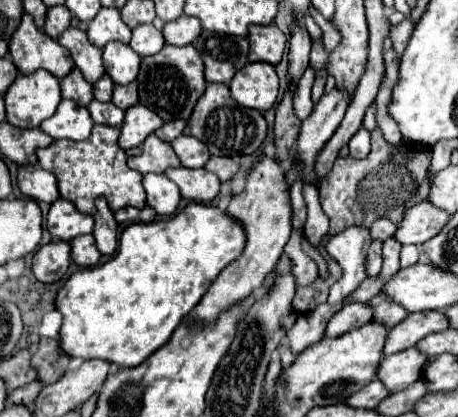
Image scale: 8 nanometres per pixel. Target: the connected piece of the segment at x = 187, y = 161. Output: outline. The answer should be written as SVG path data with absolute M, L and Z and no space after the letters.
M180 135L176 141L172 141L172 147L178 159L182 161L182 165L188 169L200 169L210 159L208 147L192 135Z

